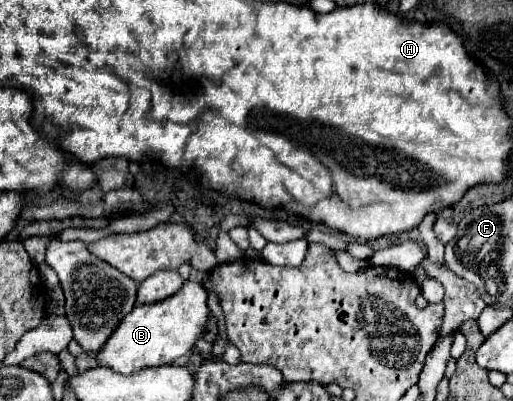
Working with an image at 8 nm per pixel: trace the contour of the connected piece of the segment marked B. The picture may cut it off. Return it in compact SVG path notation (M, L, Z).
M186 281L176 295L164 301L150 305L136 305L134 311L122 319L118 329L106 341L104 349L96 353L96 361L124 375L146 367L172 365L178 357L194 349L198 339L204 337L208 315L210 309L204 287L198 281Z

